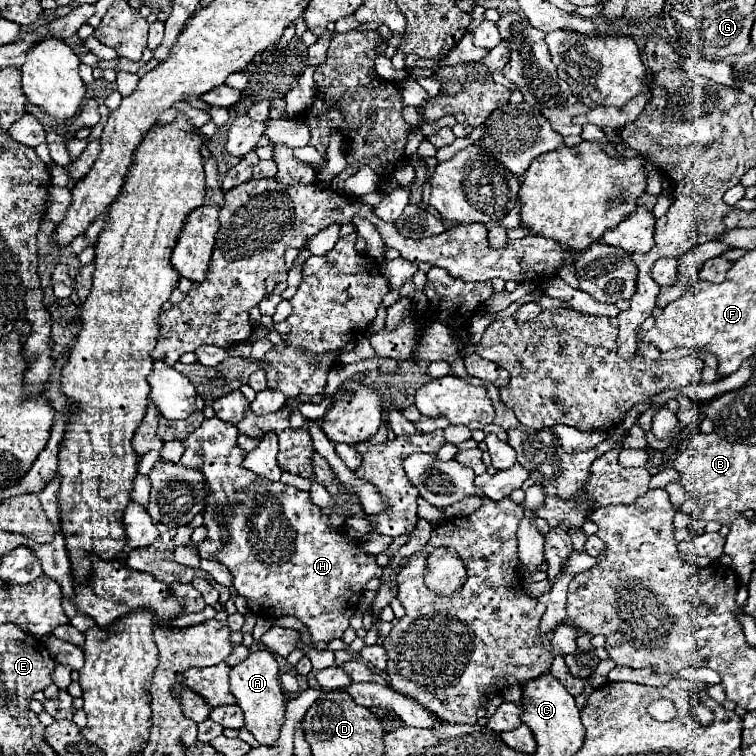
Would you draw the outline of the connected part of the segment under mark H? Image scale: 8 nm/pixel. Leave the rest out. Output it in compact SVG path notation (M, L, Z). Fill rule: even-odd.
M212 417L212 419L204 419L204 423L200 425L200 429L196 429L192 435L188 435L184 439L184 455L182 455L182 463L188 465L188 467L196 467L204 473L204 489L206 489L206 505L204 505L204 525L208 529L208 537L204 543L200 543L198 547L198 555L202 559L212 559L212 561L218 561L222 563L224 567L228 567L228 571L232 573L234 577L234 589L238 591L238 595L242 595L246 601L248 601L248 607L254 615L258 617L266 617L266 619L278 619L278 617L284 617L284 615L290 615L290 617L296 617L304 623L304 627L308 629L310 633L310 639L312 639L312 647L314 649L326 649L328 643L332 639L340 639L344 629L350 625L350 617L354 615L354 611L358 609L358 599L362 595L362 589L364 585L372 579L372 577L380 577L382 575L382 567L376 565L376 557L374 555L366 555L360 547L360 543L356 539L350 539L346 537L344 531L330 531L328 527L328 517L320 513L320 507L316 507L312 501L310 501L310 495L304 493L304 491L298 491L294 487L288 487L280 481L276 483L268 483L268 479L256 479L256 475L252 475L252 471L240 467L240 463L244 461L244 451L236 445L236 439L238 439L238 431L232 423L224 423L220 421L218 417Z

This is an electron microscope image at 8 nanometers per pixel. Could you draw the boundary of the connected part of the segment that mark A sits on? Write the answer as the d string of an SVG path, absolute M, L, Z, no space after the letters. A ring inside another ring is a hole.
M254 651L250 653L240 665L232 667L230 671L230 691L236 697L236 703L244 711L244 727L256 737L260 745L276 747L278 735L284 725L284 711L286 711L286 699L280 691L280 679L278 679L278 663L270 651Z

